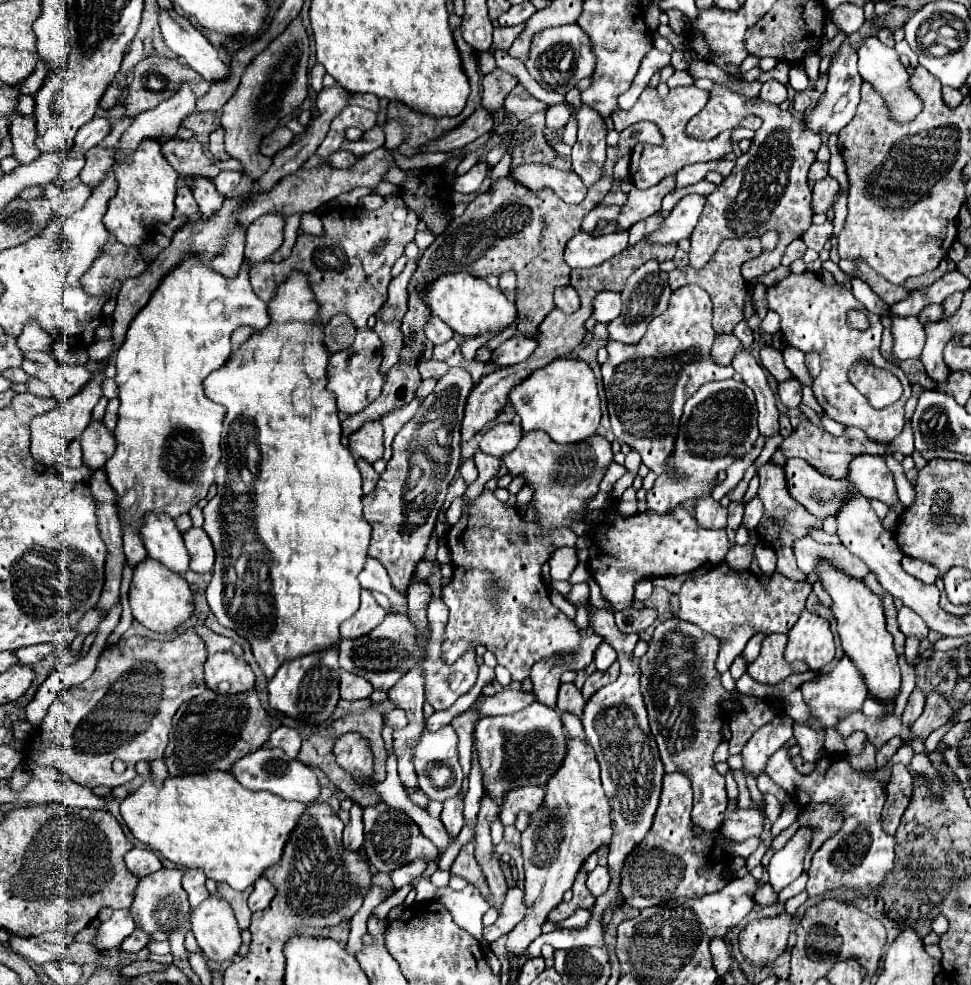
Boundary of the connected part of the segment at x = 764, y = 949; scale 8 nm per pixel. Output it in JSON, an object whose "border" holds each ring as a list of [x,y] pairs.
{"border":[[[781,913],[747,923],[747,927],[739,933],[739,949],[745,955],[745,959],[757,967],[775,961],[787,947],[789,921],[791,915]]]}

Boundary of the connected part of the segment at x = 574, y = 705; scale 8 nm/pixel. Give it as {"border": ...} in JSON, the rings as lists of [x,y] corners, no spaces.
{"border":[[[561,683],[557,709],[559,711],[571,711],[579,717],[583,711],[583,705],[585,705],[585,699],[583,699],[581,691],[575,687],[575,683]]]}

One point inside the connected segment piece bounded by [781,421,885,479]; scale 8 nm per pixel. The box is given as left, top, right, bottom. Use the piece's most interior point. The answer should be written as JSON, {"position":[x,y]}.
{"position":[831,455]}

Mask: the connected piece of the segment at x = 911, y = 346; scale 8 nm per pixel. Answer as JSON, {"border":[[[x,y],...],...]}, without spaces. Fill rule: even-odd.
{"border":[[[893,315],[893,327],[891,327],[895,345],[893,355],[897,359],[915,359],[921,355],[921,349],[925,345],[925,329],[919,323],[917,317],[897,317]]]}

